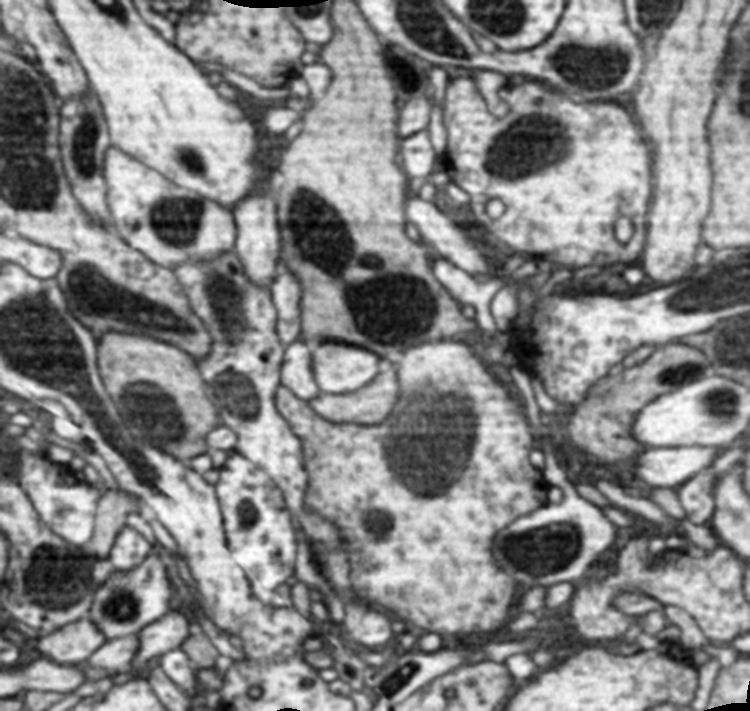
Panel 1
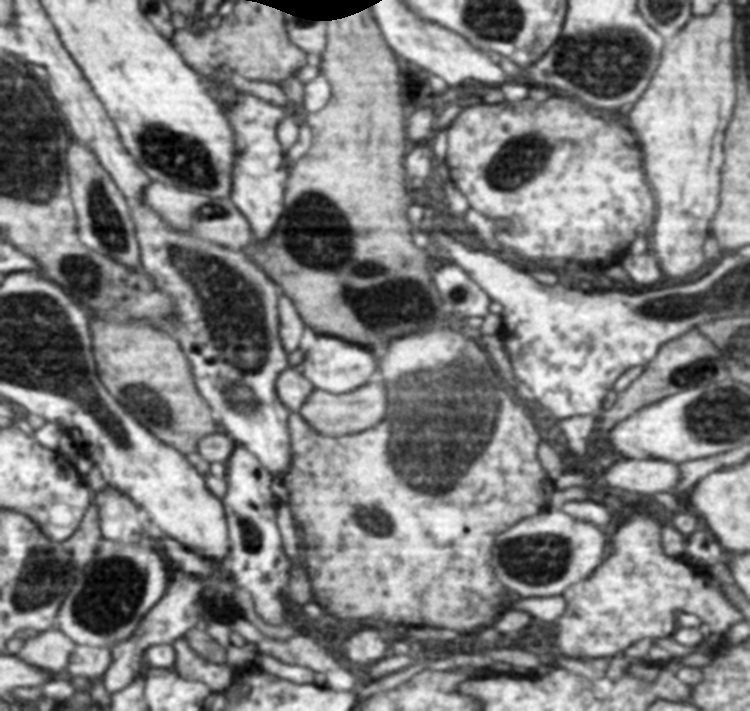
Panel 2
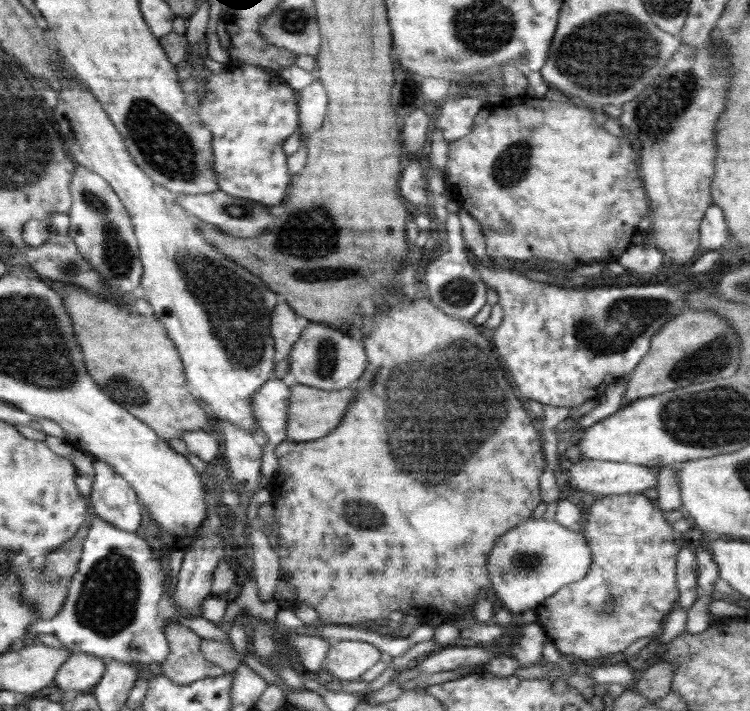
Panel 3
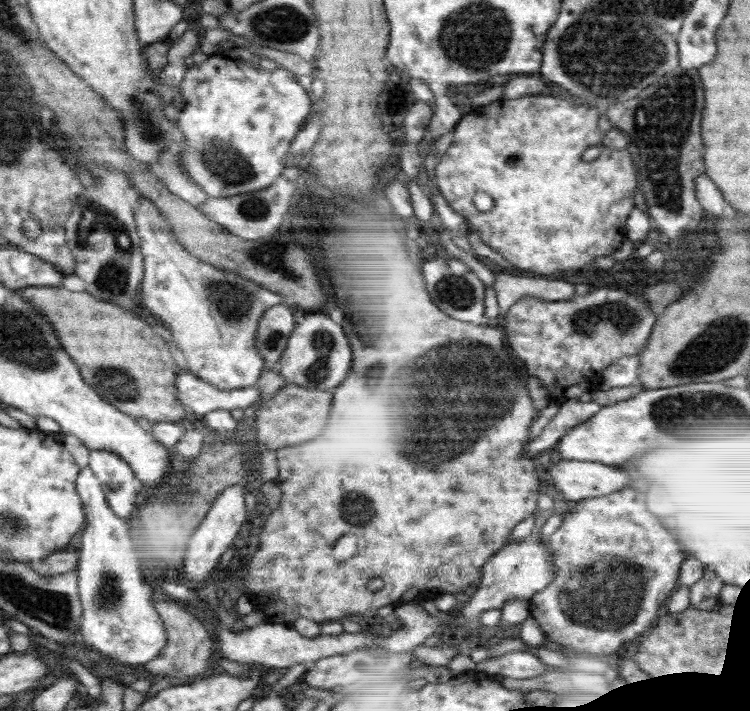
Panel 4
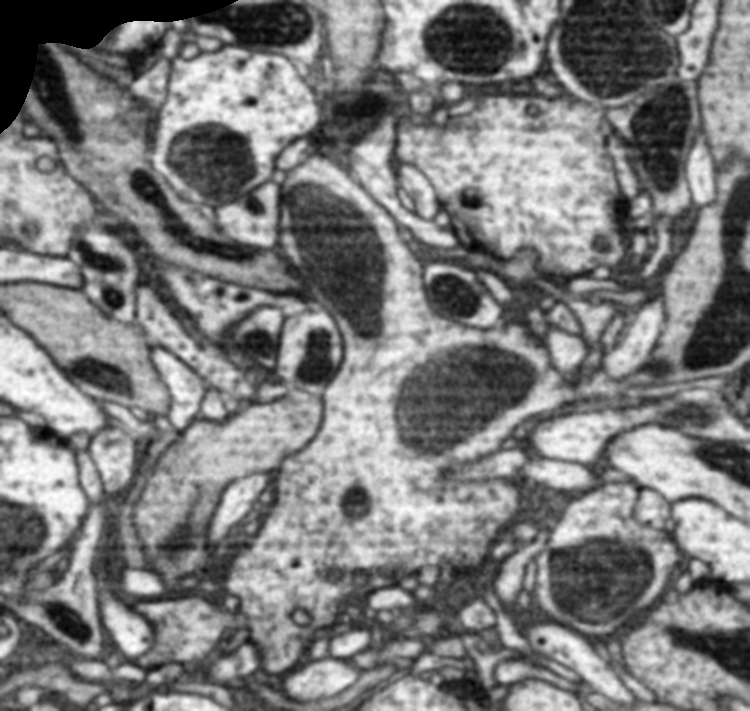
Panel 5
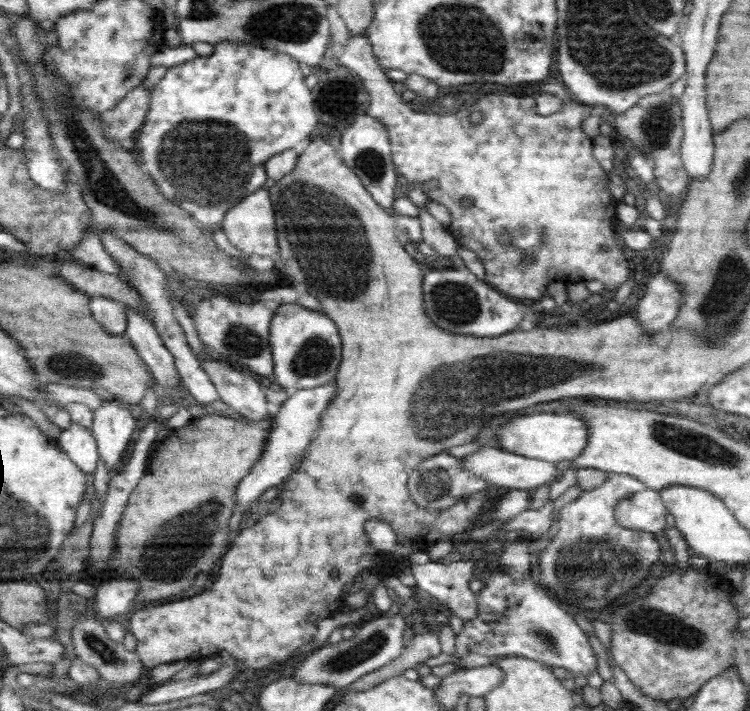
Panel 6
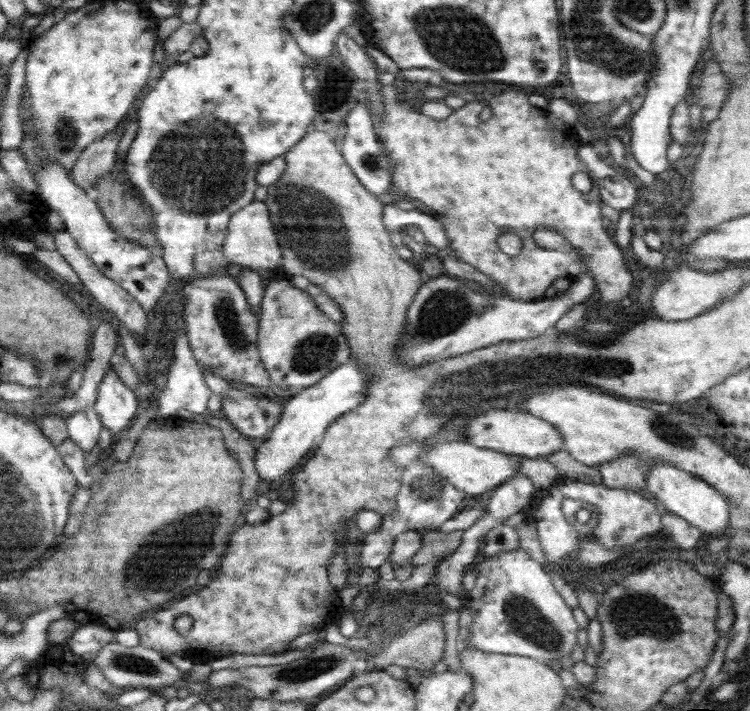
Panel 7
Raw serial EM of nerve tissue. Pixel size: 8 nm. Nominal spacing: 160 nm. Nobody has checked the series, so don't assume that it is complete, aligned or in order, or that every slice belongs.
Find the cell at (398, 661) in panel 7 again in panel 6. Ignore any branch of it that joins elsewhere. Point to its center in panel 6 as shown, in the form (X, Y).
(427, 646)

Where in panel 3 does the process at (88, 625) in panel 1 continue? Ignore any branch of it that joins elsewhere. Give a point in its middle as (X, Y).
(33, 667)

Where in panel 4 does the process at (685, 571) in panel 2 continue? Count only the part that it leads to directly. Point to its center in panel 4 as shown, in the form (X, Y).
(614, 565)

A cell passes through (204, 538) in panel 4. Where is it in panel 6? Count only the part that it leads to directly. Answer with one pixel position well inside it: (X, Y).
(293, 428)

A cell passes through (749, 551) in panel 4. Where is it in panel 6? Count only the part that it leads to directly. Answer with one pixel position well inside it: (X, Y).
(709, 529)

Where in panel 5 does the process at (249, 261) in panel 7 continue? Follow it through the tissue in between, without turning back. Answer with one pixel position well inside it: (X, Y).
(255, 219)

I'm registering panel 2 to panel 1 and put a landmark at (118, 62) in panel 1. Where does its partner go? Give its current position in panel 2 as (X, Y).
(126, 69)

